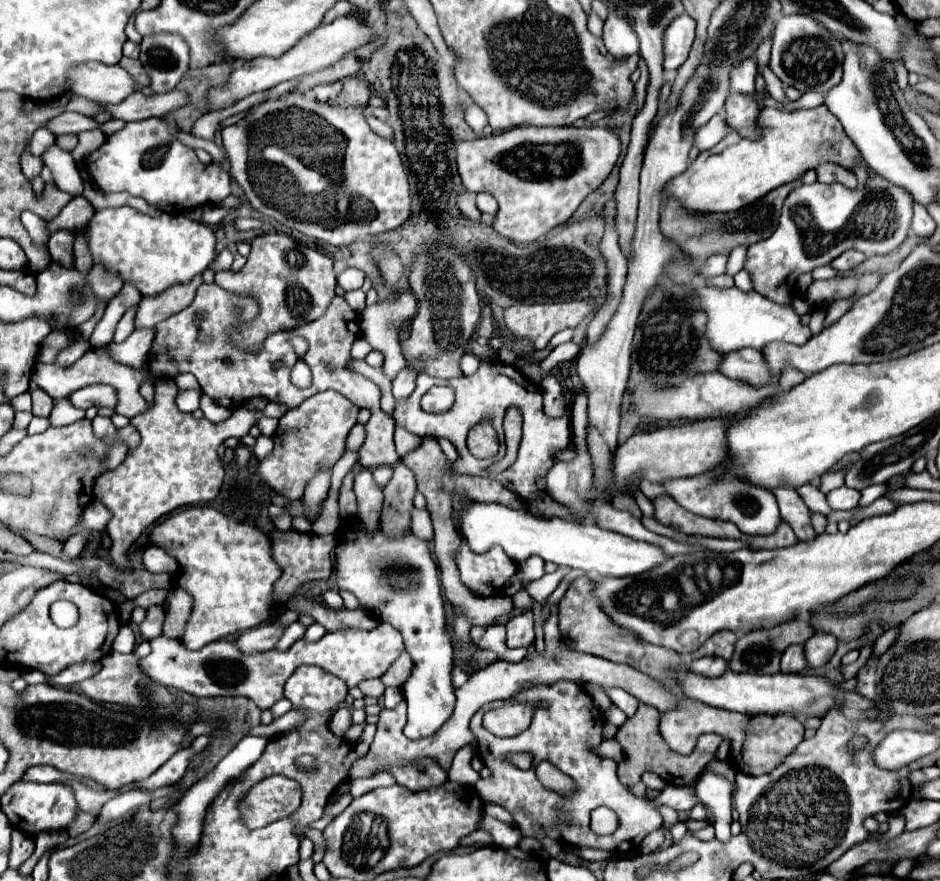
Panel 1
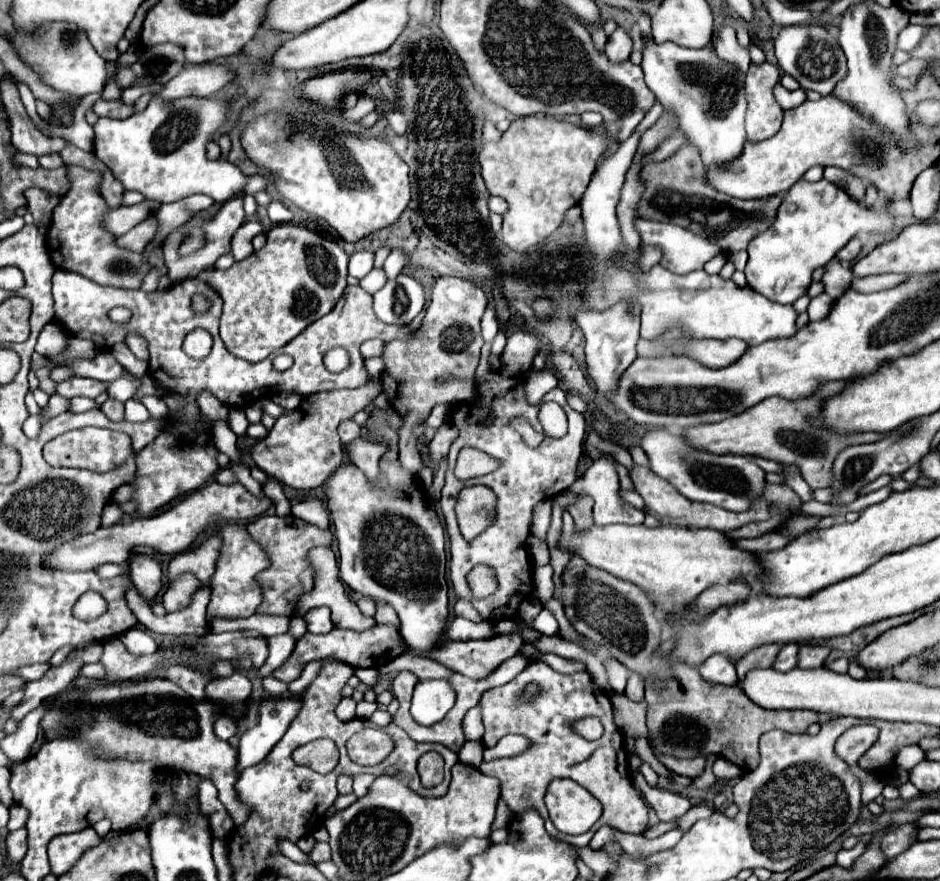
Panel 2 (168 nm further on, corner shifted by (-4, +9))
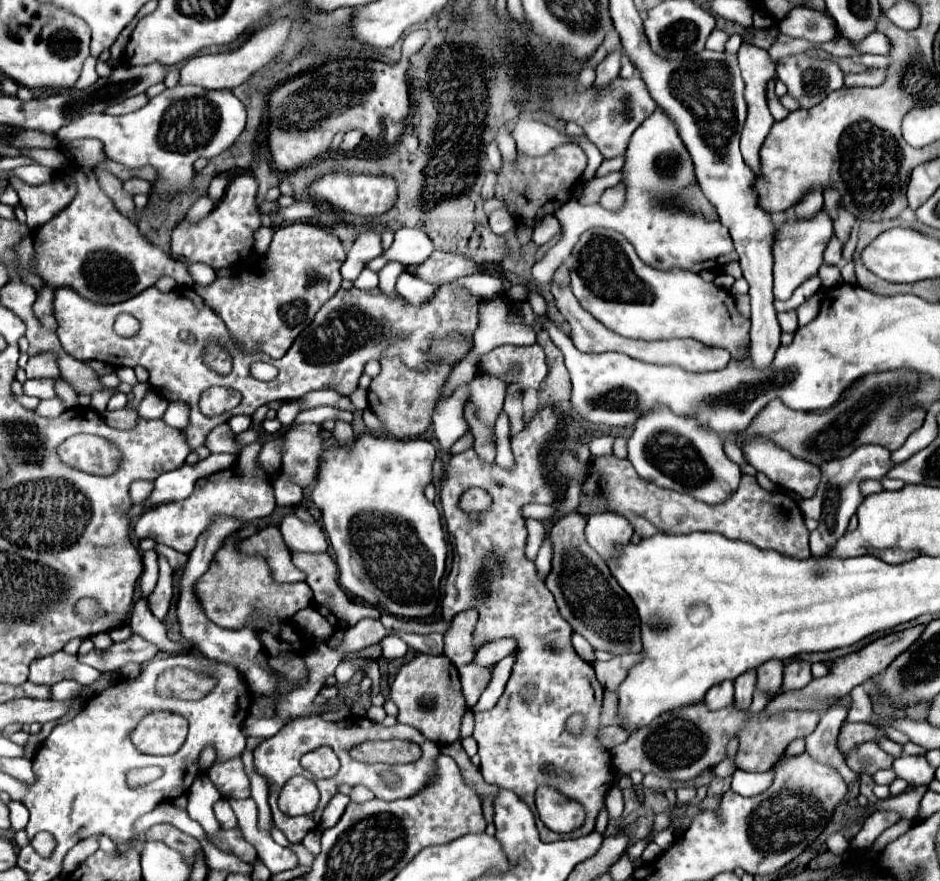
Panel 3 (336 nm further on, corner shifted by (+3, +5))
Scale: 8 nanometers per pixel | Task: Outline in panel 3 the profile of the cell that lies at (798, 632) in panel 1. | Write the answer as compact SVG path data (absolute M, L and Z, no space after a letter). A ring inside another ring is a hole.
M750 670L742 676L738 676L734 680L734 688L736 688L736 696L734 696L734 704L738 706L738 710L748 710L750 702L752 702L752 694L756 688L756 672Z

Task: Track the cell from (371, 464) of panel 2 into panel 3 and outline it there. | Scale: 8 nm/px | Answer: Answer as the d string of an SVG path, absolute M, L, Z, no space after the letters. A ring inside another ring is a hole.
M336 420L336 426L334 426L332 434L334 434L334 438L338 440L338 444L340 444L340 446L348 446L348 444L352 444L352 442L354 442L352 426L350 426L350 424L346 424L346 422L342 422L342 420Z

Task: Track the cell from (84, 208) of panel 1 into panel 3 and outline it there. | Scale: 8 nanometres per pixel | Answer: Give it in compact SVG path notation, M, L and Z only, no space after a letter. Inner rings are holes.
M130 178L130 180L126 180L124 182L124 188L126 188L126 192L130 192L130 194L150 194L150 182L146 182L146 180L140 180L140 178Z

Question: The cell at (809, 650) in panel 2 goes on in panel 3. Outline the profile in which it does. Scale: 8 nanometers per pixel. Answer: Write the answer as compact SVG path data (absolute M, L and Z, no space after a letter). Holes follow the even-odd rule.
M792 660L792 662L786 662L784 666L784 686L782 690L790 692L790 690L800 690L804 688L808 682L812 680L812 674L810 674L810 664L808 662L802 662L802 660Z

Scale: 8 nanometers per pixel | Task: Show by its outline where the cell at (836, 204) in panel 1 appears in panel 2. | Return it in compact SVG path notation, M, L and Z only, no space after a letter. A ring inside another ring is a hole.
M801 178L789 192L785 192L781 208L777 212L777 222L749 242L749 248L747 248L749 260L747 260L747 268L745 268L747 284L773 302L793 304L801 294L805 294L809 290L811 272L815 268L825 266L851 238L855 238L859 232L887 234L893 230L893 226L895 226L895 214L893 214L889 202L867 206L865 202L853 200L845 190L841 190L837 184L833 184L825 178L819 182L807 182Z

